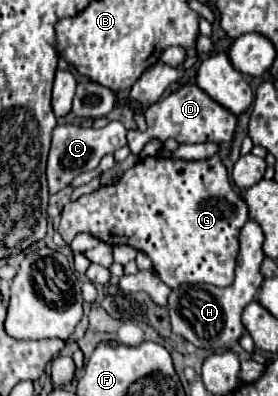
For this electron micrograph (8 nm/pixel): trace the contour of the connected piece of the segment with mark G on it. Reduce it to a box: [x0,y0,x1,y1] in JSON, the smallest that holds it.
[59,154,249,288]

